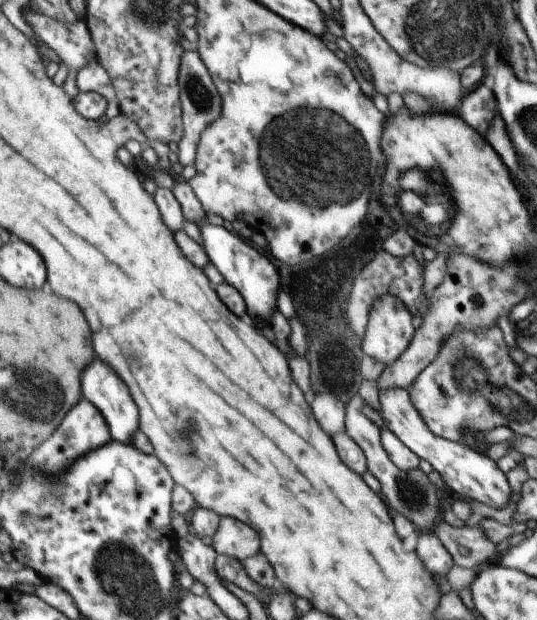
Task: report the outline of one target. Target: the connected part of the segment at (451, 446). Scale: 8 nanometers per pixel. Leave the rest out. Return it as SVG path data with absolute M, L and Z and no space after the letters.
M388 388L377 393L380 404L379 414L383 425L390 430L404 445L408 446L420 459L425 459L436 470L441 480L454 493L467 497L468 501L478 501L486 507L501 510L510 501L510 487L496 462L486 455L460 442L451 442L435 436L426 427L424 420L413 407L409 393L404 388Z

